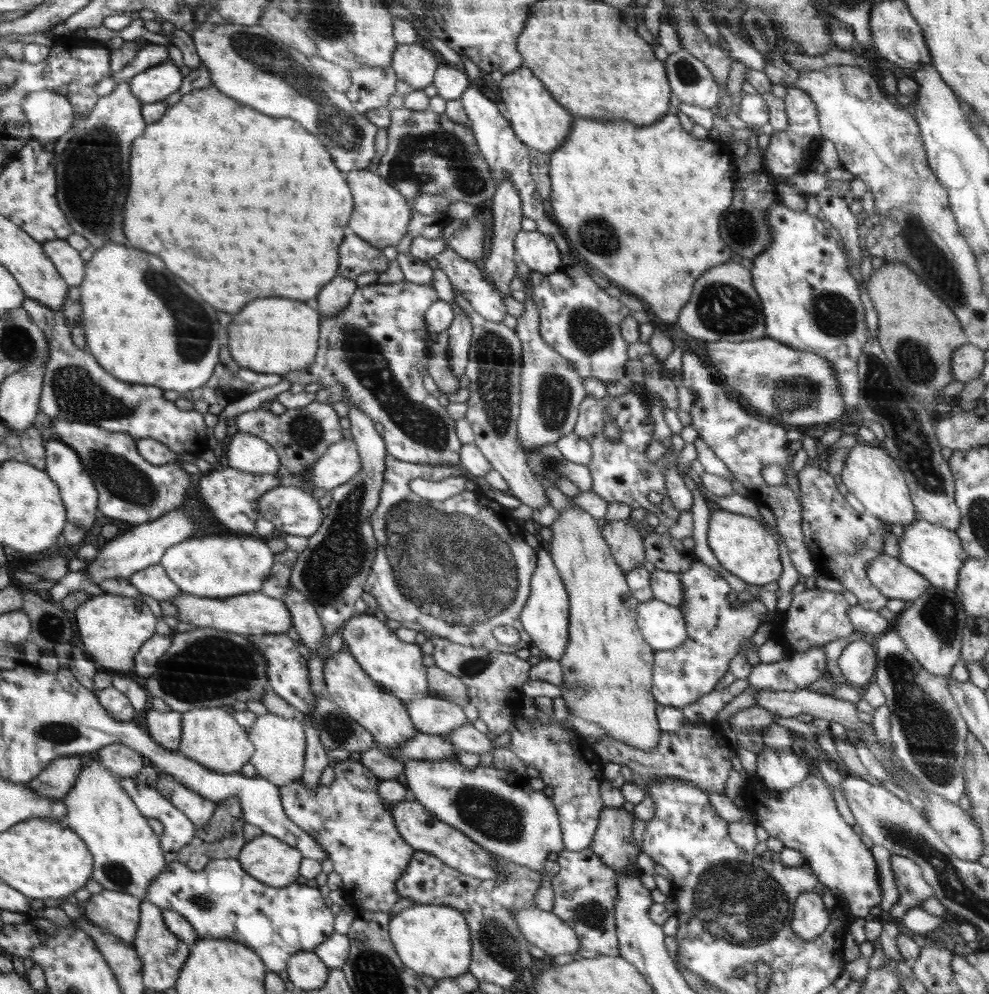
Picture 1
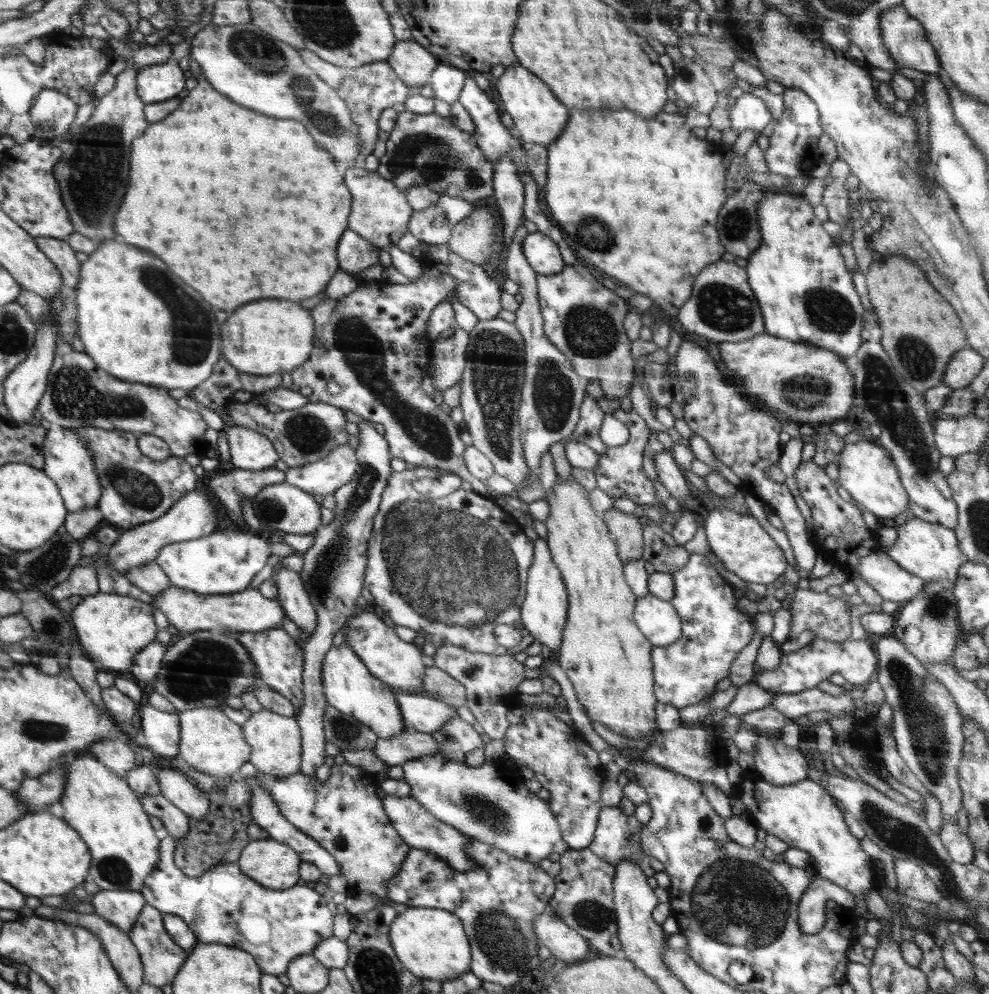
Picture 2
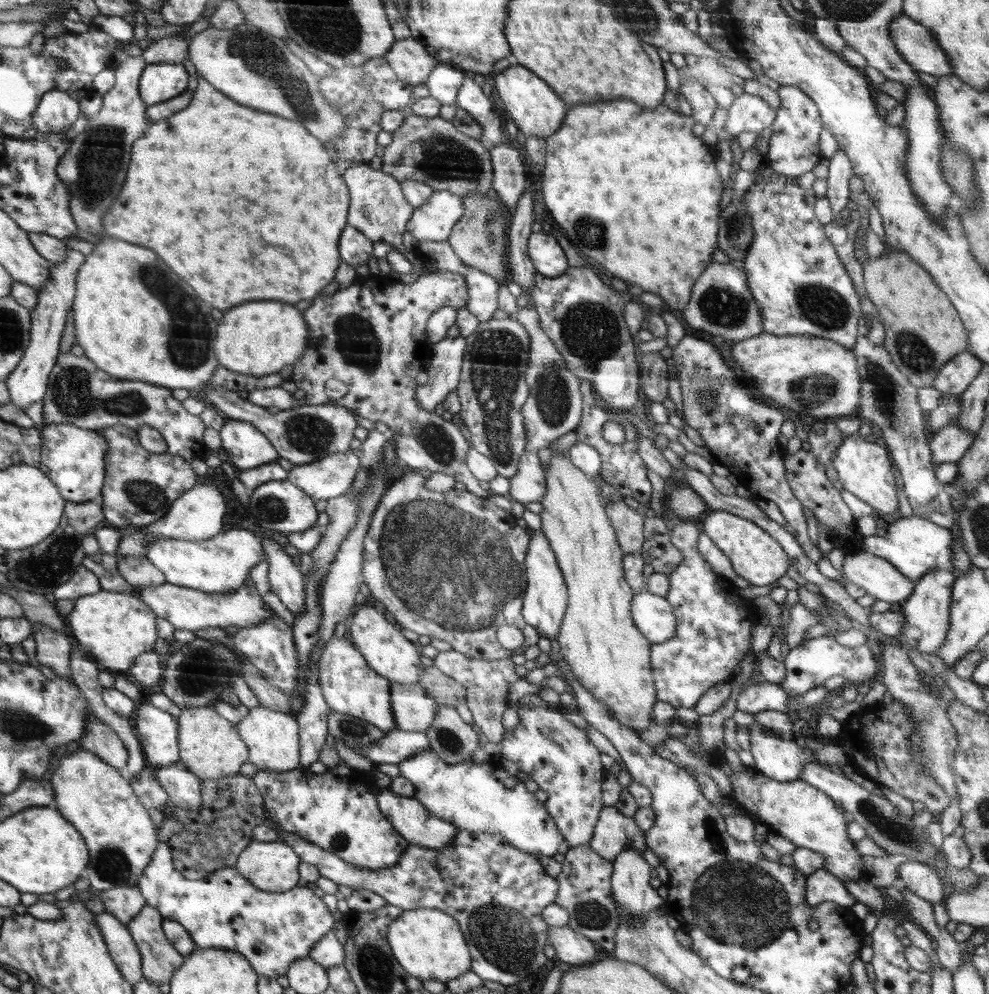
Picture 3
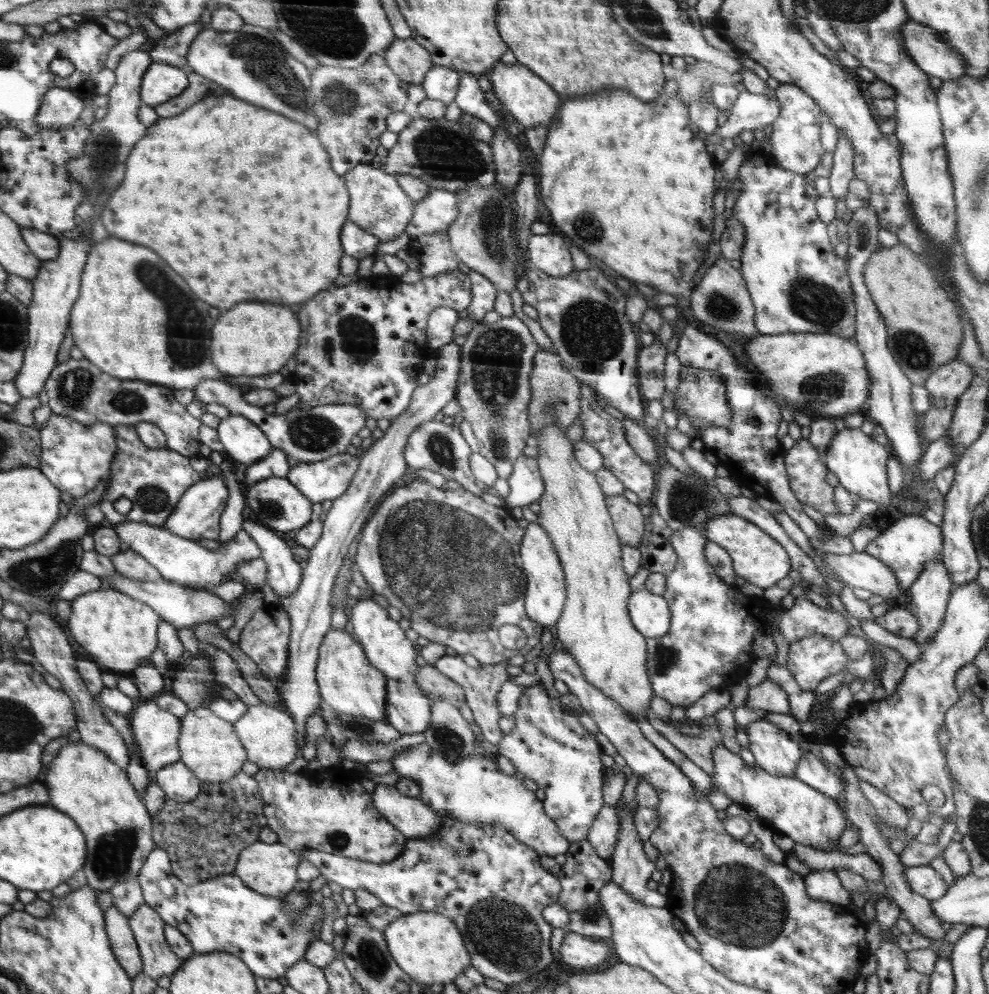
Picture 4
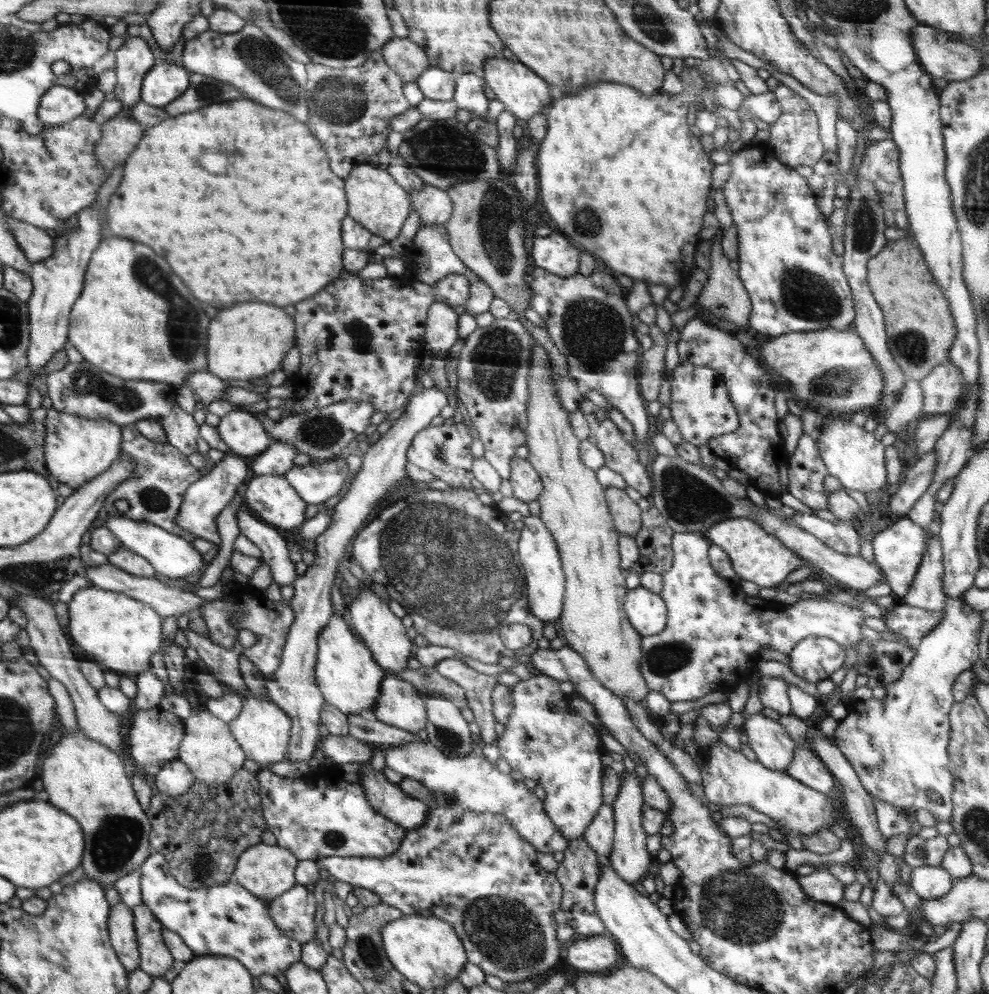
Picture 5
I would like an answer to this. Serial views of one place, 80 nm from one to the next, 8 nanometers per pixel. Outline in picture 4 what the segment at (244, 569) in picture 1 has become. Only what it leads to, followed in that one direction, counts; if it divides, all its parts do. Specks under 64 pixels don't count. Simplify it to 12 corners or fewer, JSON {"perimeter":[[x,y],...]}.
{"perimeter":[[122,522],[123,546],[163,580],[220,586],[261,559],[244,530],[211,552],[156,525]]}

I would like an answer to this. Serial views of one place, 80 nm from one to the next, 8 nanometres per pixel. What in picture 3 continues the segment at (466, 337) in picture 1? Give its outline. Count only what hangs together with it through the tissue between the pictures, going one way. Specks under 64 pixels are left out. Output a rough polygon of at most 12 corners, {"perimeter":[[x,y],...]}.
{"perimeter":[[467,342],[434,343],[418,388],[419,405],[434,411],[460,382]]}

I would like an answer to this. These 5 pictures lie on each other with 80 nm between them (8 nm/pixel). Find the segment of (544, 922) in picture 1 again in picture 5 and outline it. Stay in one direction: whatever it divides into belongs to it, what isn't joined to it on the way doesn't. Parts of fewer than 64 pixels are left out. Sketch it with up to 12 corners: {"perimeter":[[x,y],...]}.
{"perimeter":[[609,935],[575,936],[564,959],[575,969],[600,971],[618,962]]}

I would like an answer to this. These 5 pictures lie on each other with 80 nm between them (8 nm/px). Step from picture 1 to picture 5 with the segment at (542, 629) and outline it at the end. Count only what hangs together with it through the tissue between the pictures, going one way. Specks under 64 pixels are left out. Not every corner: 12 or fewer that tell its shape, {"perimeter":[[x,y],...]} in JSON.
{"perimeter":[[538,515],[523,518],[517,558],[529,611],[561,615],[565,577],[558,546]]}

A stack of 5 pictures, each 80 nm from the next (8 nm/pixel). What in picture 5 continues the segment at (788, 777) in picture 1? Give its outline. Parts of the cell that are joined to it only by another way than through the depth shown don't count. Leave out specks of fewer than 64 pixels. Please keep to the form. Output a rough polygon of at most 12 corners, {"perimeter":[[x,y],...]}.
{"perimeter":[[759,712],[743,729],[758,762],[786,772],[797,744]]}

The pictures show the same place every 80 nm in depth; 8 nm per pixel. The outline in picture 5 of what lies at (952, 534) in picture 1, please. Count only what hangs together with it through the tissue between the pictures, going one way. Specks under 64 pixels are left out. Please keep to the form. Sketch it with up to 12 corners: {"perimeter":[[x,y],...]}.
{"perimeter":[[904,517],[873,535],[891,592],[908,592],[928,534]]}

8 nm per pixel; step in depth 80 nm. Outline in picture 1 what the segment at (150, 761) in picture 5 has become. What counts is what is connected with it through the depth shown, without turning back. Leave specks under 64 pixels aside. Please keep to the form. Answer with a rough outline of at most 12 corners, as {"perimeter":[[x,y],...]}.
{"perimeter":[[182,713],[147,714],[148,734],[176,751],[181,741]]}

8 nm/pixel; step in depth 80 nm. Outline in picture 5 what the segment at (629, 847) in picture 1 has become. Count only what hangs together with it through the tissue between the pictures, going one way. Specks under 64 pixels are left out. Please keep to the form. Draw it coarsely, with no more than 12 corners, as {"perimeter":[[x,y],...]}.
{"perimeter":[[603,804],[583,837],[597,854],[609,856],[615,831],[614,809]]}

